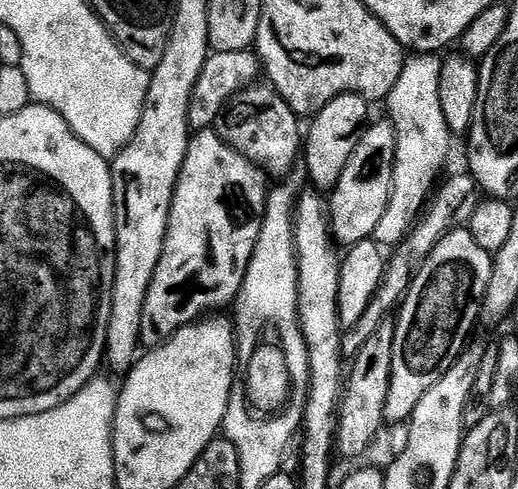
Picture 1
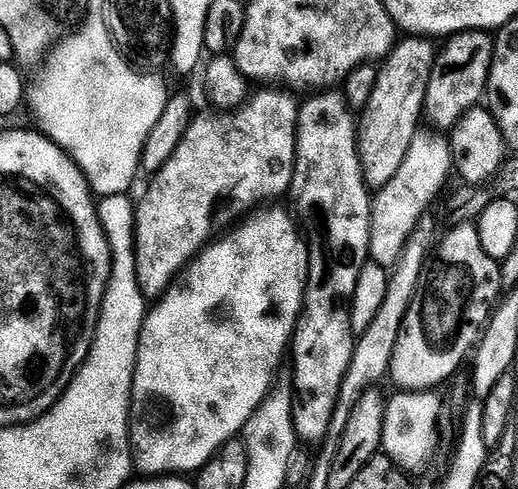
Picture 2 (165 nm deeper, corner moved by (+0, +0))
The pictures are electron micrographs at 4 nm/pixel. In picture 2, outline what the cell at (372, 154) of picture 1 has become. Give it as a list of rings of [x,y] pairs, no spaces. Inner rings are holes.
[[[428,38],[401,39],[387,56],[387,63],[383,65],[385,68],[377,71],[374,94],[370,94],[370,102],[362,110],[361,116],[364,117],[358,120],[356,142],[364,183],[369,189],[384,188],[386,182],[398,174],[398,166],[402,166],[410,150],[410,142],[414,142],[421,127],[420,116],[422,120],[426,112],[424,99],[428,97],[430,74],[438,55],[432,44],[433,41]]]

